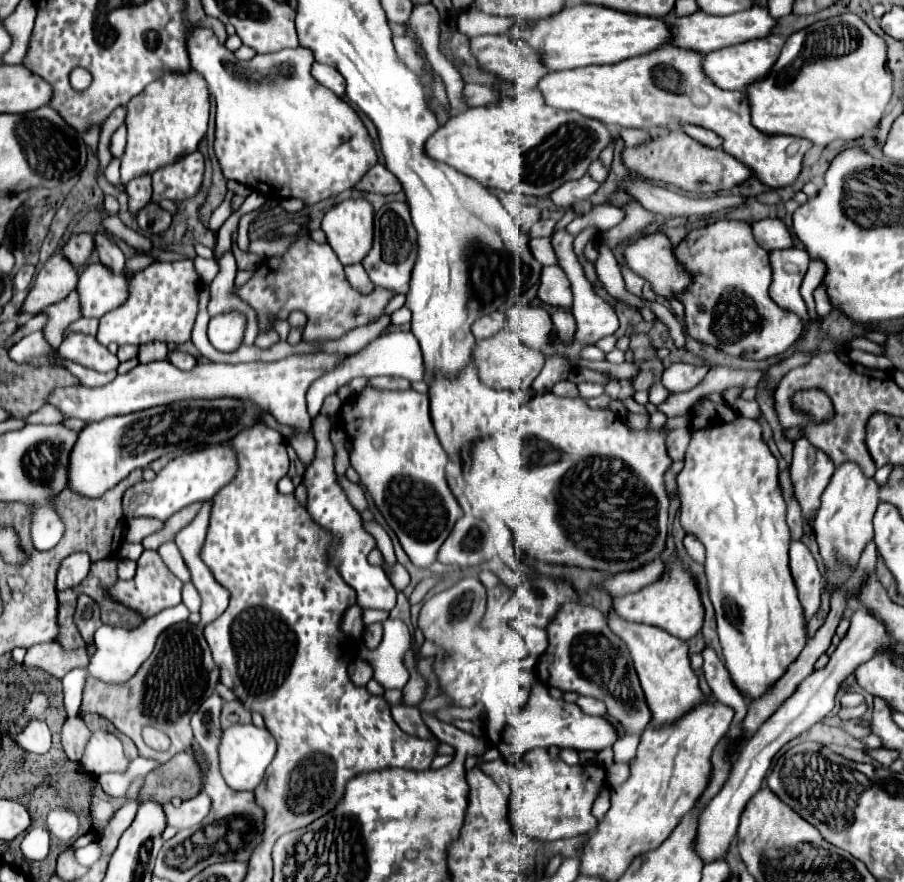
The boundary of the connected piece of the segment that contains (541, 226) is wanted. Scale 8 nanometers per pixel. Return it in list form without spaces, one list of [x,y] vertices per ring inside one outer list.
[[[540,219],[530,227],[530,237],[552,237],[556,227],[554,219]]]

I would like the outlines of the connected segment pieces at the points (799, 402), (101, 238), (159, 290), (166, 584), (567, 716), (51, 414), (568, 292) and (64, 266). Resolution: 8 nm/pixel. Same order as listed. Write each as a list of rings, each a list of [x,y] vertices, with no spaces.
[[[800,391],[794,395],[794,407],[808,411],[816,421],[832,415],[832,403],[822,391]]]
[[[98,233],[96,235],[96,251],[100,255],[100,263],[104,267],[108,267],[112,273],[120,273],[124,269],[124,255],[118,249],[118,245],[114,241],[110,241],[108,235]]]
[[[154,261],[144,271],[136,273],[128,285],[128,299],[100,317],[96,339],[102,345],[146,345],[150,341],[182,345],[190,341],[192,327],[198,315],[198,295],[202,281],[194,269],[194,261]]]
[[[144,550],[137,561],[136,575],[130,581],[118,581],[114,585],[114,591],[110,591],[110,595],[114,595],[114,599],[118,599],[120,603],[134,609],[134,611],[146,617],[158,615],[160,611],[174,607],[178,603],[182,603],[182,581],[178,577],[172,575],[172,571],[164,565],[162,557],[158,555],[158,551]]]
[[[534,683],[528,703],[510,717],[510,723],[502,733],[502,743],[508,747],[508,755],[514,755],[516,759],[534,747],[550,745],[558,745],[562,749],[574,747],[576,751],[602,751],[612,747],[616,739],[618,731],[608,719],[588,715],[576,703],[566,703],[562,699],[550,697],[548,687],[542,683]]]
[[[44,405],[38,413],[34,411],[26,417],[26,423],[58,423],[58,421],[62,421],[62,415],[52,405]]]
[[[550,265],[542,269],[538,299],[556,307],[564,307],[564,309],[572,307],[572,287],[566,273],[558,265]]]
[[[56,253],[40,269],[34,287],[24,301],[24,311],[40,313],[42,307],[48,307],[50,303],[56,303],[64,299],[68,293],[72,293],[76,285],[78,285],[76,267],[70,265],[62,253]]]

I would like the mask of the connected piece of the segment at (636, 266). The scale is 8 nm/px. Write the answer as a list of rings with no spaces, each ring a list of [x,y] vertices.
[[[662,231],[656,233],[648,233],[648,235],[640,235],[636,239],[628,239],[624,243],[624,263],[640,277],[644,277],[646,281],[652,283],[654,291],[664,295],[666,299],[674,297],[674,293],[684,291],[684,287],[690,285],[690,277],[682,271],[682,267],[678,265],[678,261],[674,259],[672,247],[668,237]]]

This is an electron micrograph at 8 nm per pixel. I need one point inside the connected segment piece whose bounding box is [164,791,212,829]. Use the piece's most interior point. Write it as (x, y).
(194, 811)

